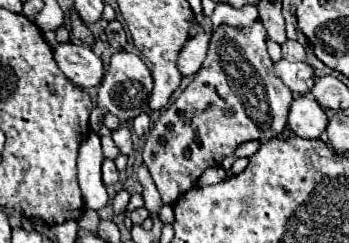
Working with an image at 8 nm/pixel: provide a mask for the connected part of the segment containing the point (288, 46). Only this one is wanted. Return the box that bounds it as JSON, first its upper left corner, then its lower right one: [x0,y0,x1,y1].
[281,41,307,61]

